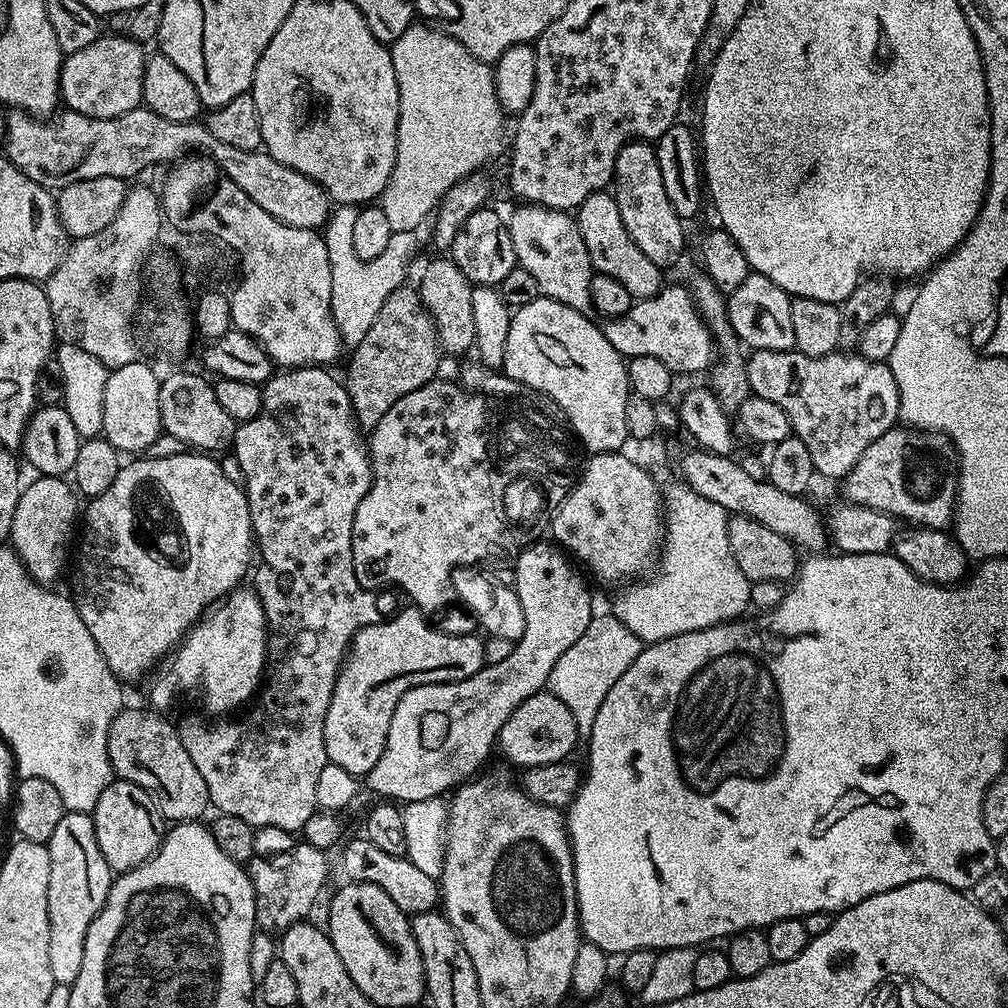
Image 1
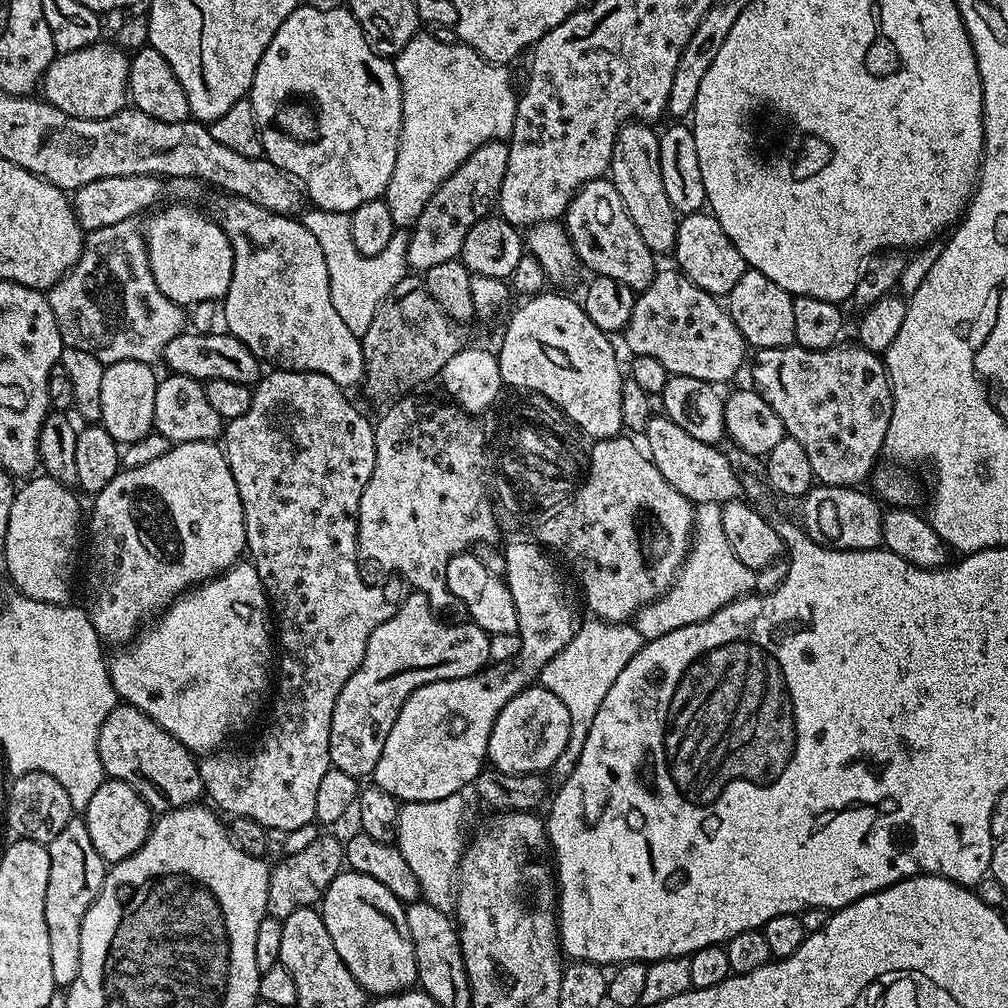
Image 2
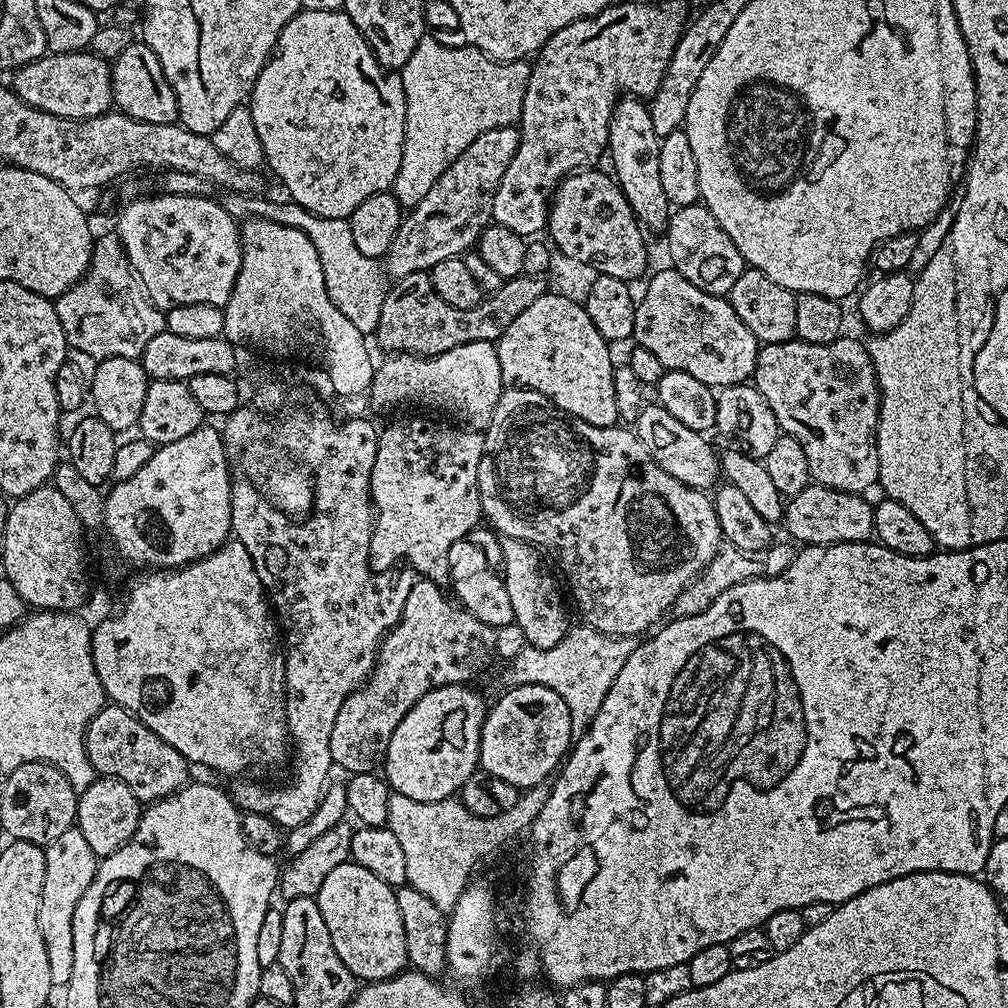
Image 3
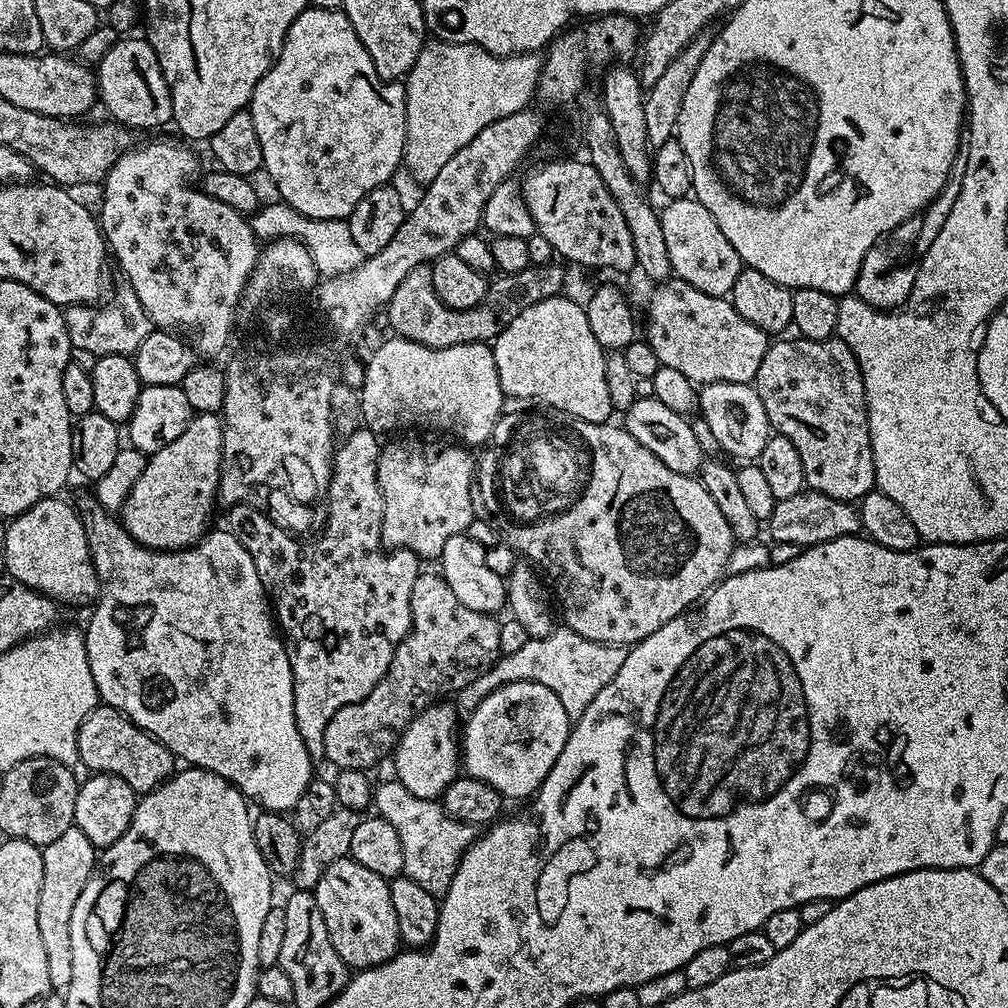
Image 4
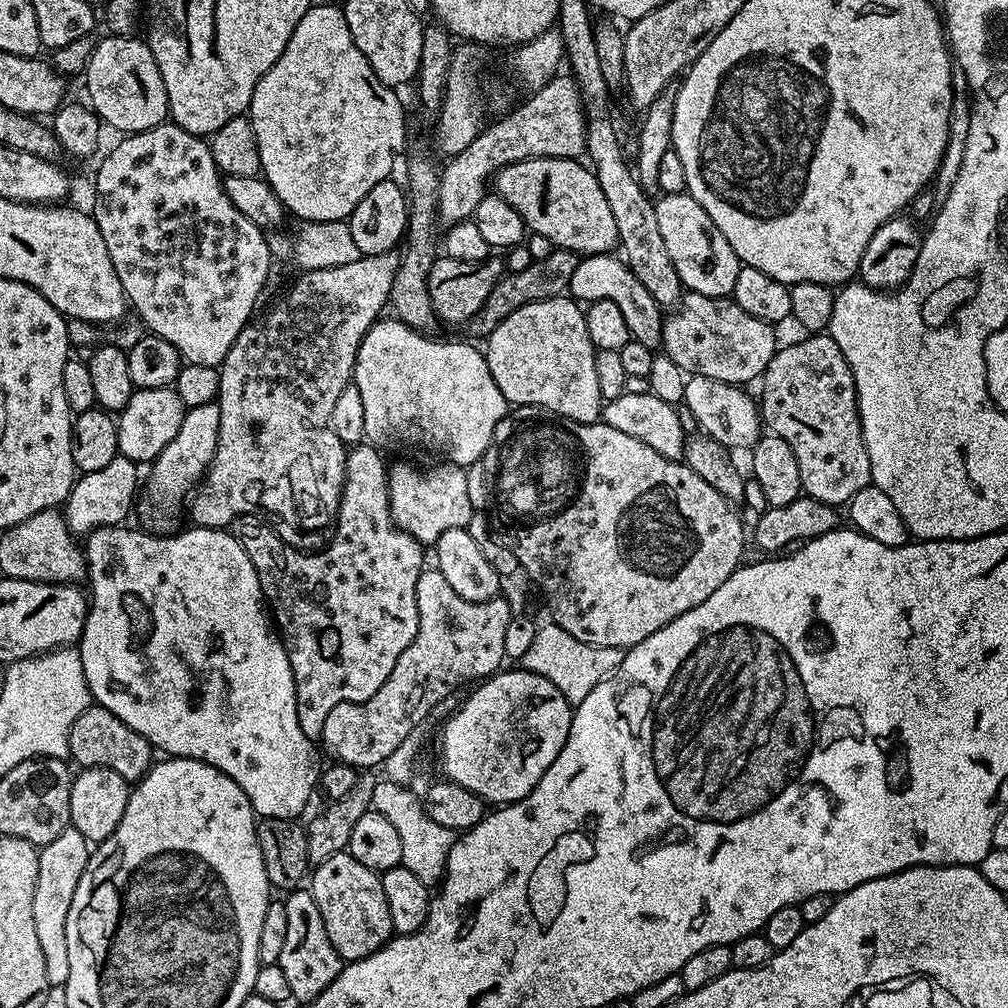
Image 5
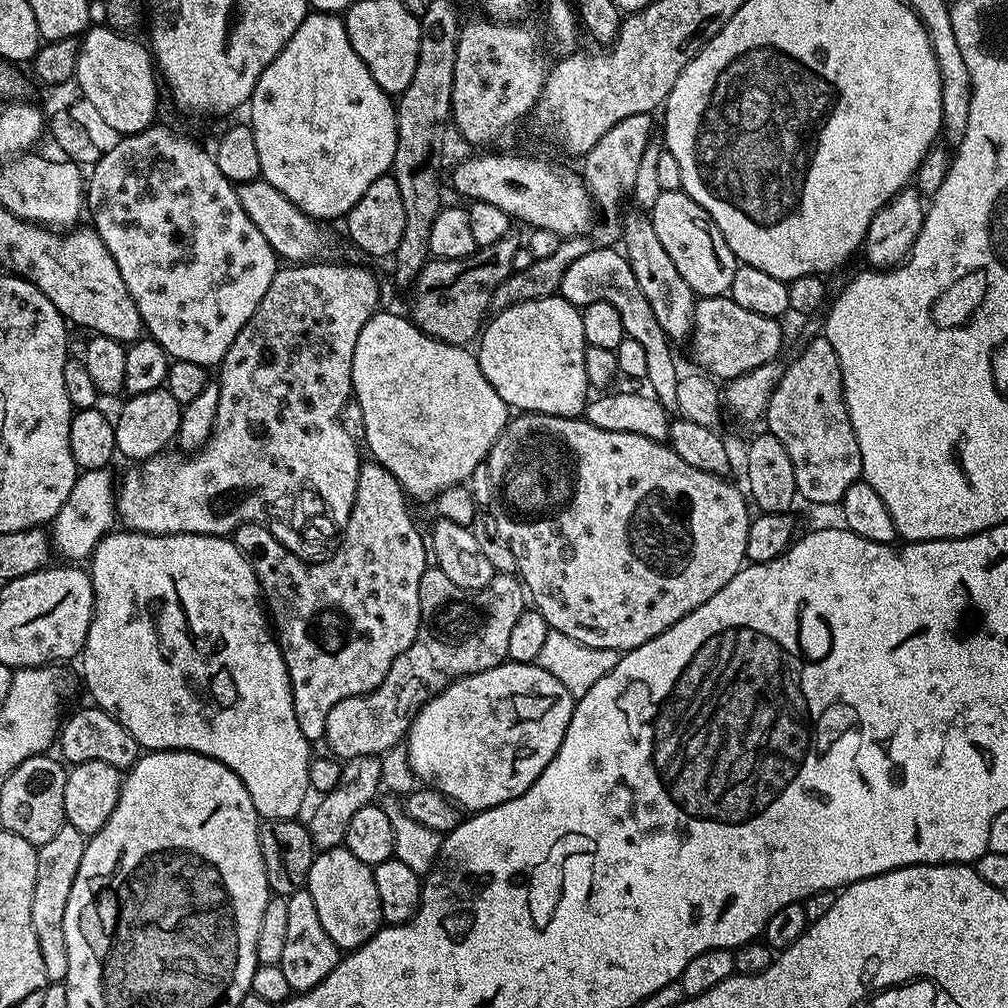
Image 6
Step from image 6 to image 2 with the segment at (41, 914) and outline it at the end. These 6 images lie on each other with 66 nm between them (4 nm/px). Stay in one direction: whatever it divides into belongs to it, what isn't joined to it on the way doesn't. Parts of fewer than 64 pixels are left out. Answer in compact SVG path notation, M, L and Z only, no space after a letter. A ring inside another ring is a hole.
M73 818L48 844L50 854L50 882L46 886L46 934L50 934L50 967L57 986L67 986L78 978L82 958L82 918L102 890L106 861L94 850L90 830L83 819Z

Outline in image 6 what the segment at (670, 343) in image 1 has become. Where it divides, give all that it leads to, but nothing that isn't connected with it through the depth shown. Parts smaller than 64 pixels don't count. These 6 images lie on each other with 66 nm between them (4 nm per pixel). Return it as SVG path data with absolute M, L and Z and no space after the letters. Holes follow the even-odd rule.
M728 294L697 299L690 337L692 356L697 364L695 367L717 381L727 382L764 363L775 361L784 344L784 332L780 329L780 323L777 318L766 318L762 314L745 310Z

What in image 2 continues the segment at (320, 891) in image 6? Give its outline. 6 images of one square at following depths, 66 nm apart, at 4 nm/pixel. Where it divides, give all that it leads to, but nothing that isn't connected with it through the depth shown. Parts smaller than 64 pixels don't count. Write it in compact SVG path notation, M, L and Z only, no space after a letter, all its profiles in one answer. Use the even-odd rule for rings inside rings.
M341 870L330 882L318 904L320 917L326 922L326 931L334 941L338 958L346 962L346 970L364 987L365 993L373 997L394 996L411 989L417 983L418 966L414 958L414 942L410 938L410 926L406 922L405 905L382 882L361 872Z

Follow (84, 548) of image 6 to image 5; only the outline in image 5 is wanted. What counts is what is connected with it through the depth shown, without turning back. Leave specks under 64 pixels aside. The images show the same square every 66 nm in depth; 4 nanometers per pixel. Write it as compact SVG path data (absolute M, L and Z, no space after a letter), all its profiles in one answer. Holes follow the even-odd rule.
M117 455L102 470L83 473L72 485L68 499L62 505L62 515L76 538L87 537L95 528L114 528L125 523L128 511L133 511L142 476L136 473L137 461Z

